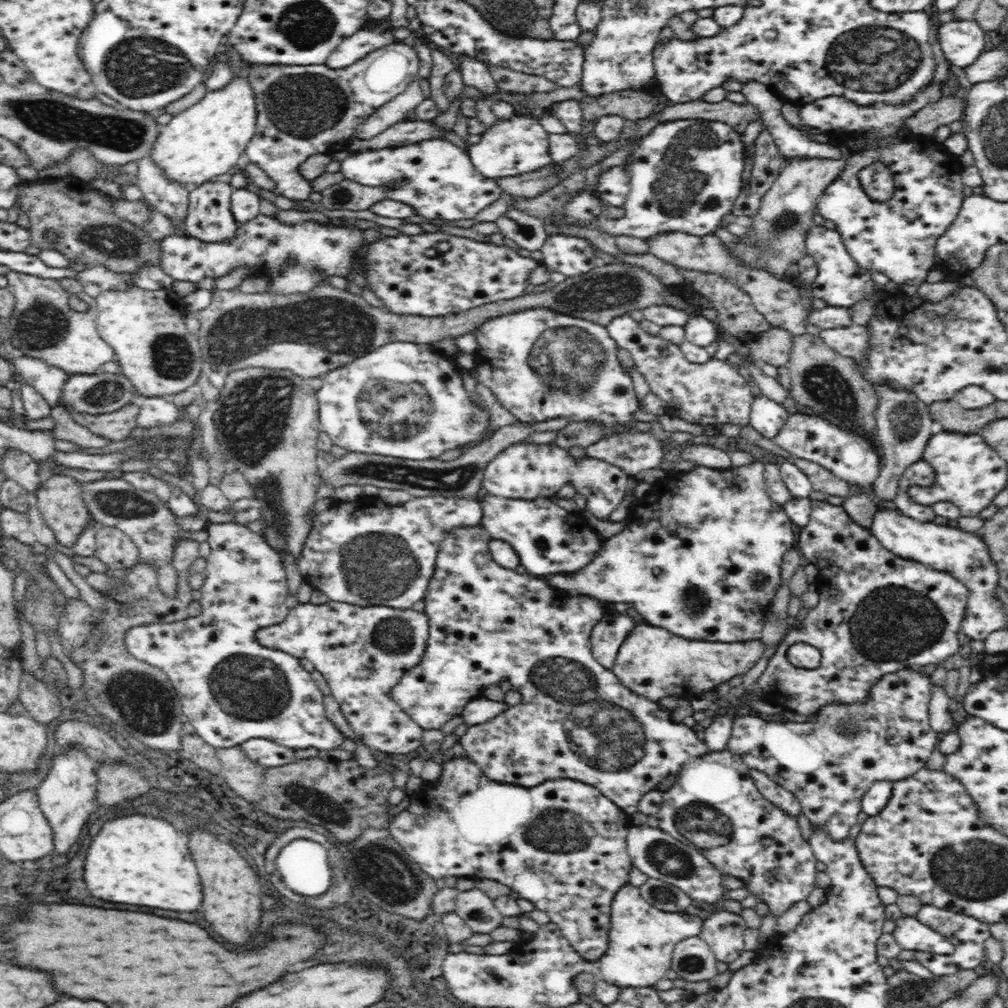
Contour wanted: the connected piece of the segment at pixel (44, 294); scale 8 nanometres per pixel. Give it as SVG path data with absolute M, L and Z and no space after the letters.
M8 271L5 274L8 284L7 289L15 296L15 305L9 322L6 323L6 339L11 341L14 348L22 350L26 356L39 358L48 364L61 368L69 375L94 374L100 366L106 362L116 360L115 352L110 345L102 339L96 330L96 316L98 308L96 299L86 293L77 294L84 302L88 303L88 312L77 312L70 308L70 293L61 285L59 280L38 278L30 274L22 274L16 271Z

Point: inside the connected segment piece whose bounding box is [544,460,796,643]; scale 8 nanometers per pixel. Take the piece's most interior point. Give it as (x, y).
(700, 546)

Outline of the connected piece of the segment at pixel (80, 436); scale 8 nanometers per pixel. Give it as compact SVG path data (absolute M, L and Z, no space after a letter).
M60 404L50 409L50 416L55 422L51 431L58 440L66 440L82 448L106 448L109 444L108 439L96 436L84 426L80 426Z

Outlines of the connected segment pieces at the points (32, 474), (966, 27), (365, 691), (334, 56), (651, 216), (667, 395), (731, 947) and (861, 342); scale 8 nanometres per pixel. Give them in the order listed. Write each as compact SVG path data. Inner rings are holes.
M8 449L2 458L5 476L20 483L22 487L36 493L41 483L39 464L30 454L20 449Z
M976 20L939 24L937 34L945 59L960 68L969 67L986 46L986 30Z
M330 600L326 602L326 604L320 604L316 606L316 604L298 604L298 606L292 608L286 619L280 625L273 625L264 629L261 629L257 634L257 639L262 646L270 649L282 650L282 652L286 652L291 656L294 656L296 659L308 659L314 666L315 670L321 672L321 674L326 679L328 686L330 687L331 694L334 696L334 700L338 702L341 712L346 717L346 721L348 721L350 727L358 738L362 739L362 742L369 747L374 748L374 750L378 750L380 752L384 752L387 754L408 754L408 752L414 752L414 750L418 750L418 747L422 745L422 734L424 729L422 729L418 724L413 723L411 717L406 714L402 708L394 702L394 699L389 695L389 692L392 690L393 686L396 686L402 676L408 672L408 670L415 668L424 657L425 651L427 650L427 640L429 636L430 624L428 618L420 612L416 612L416 610L412 609L399 609L386 605L375 605L372 607L362 608L361 605L352 605L344 602L333 602Z
M364 25L358 32L345 38L338 48L332 51L325 65L334 70L349 67L369 52L396 41L390 30L377 32L377 28L367 28Z
M696 119L696 120L672 120L672 122L664 122L664 124L658 124L646 137L642 138L642 143L639 148L630 156L624 164L623 168L627 170L631 179L631 192L628 193L626 202L623 209L625 210L622 218L596 218L598 228L604 232L607 232L613 236L630 235L638 239L642 239L646 242L654 235L661 235L663 232L685 232L692 236L706 236L713 234L713 232L720 226L722 218L726 214L730 213L736 198L742 188L742 173L744 172L744 160L745 160L745 145L743 144L743 138L741 135L733 130L732 127L722 123L714 122L710 120Z
M629 314L614 318L605 327L619 348L625 348L631 352L636 369L641 372L650 385L650 392L658 395L664 401L668 412L686 420L686 422L700 424L702 427L706 424L712 424L715 428L719 428L723 424L735 424L742 427L749 424L754 396L749 382L732 364L713 358L704 364L694 364L686 359L679 345L670 342L670 340L664 340L659 335L648 334Z
M712 907L711 916L703 920L699 937L706 941L720 962L734 962L744 952L746 921L736 913Z
M852 324L847 327L821 330L819 337L838 354L861 363L867 353L870 335L865 326Z

